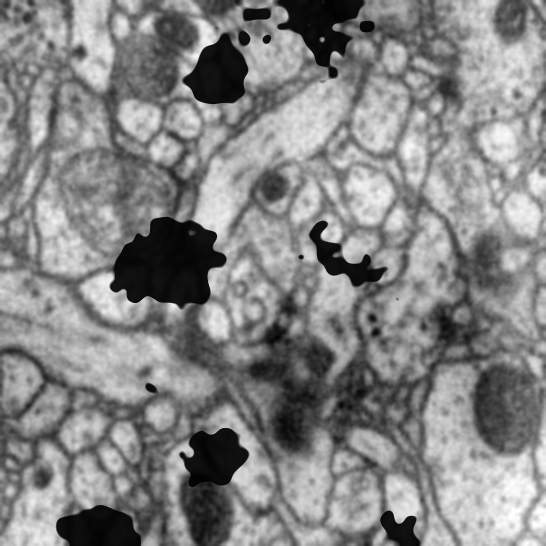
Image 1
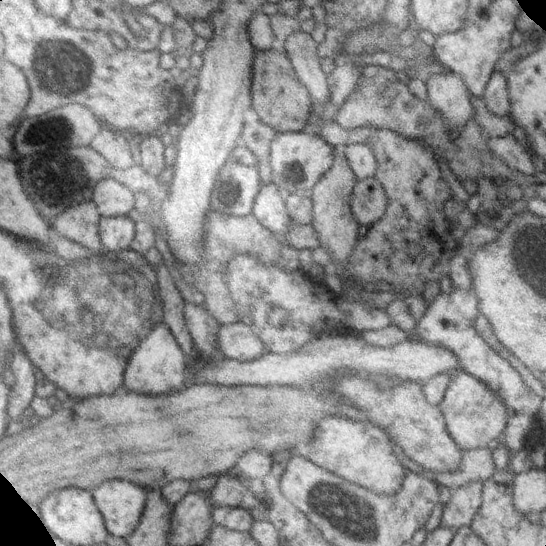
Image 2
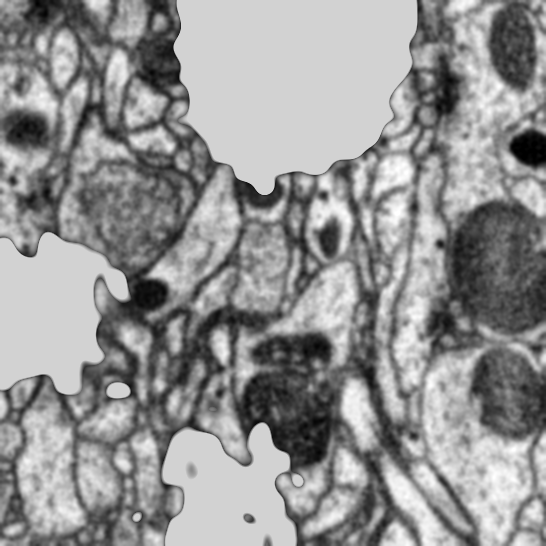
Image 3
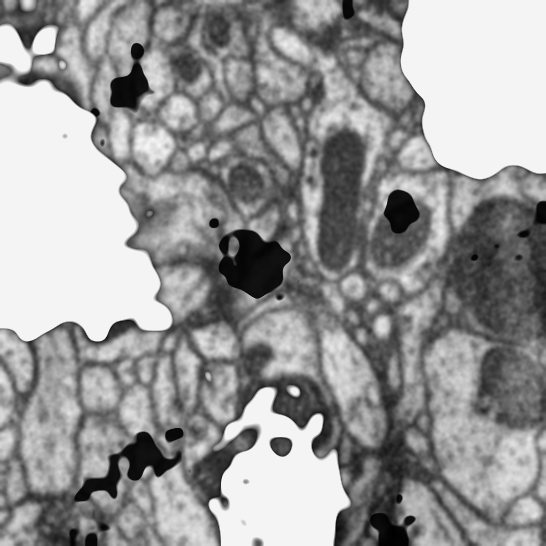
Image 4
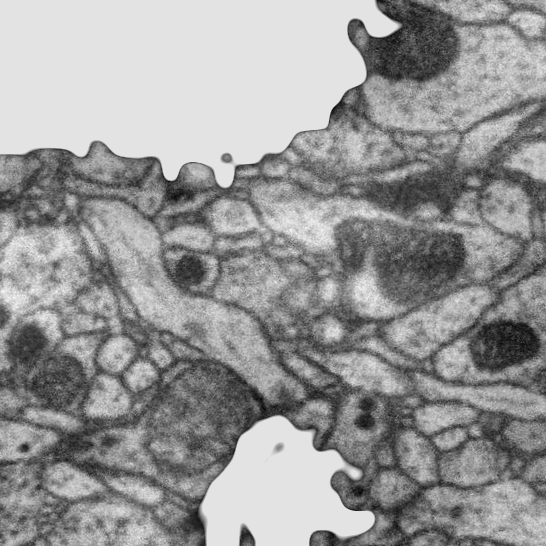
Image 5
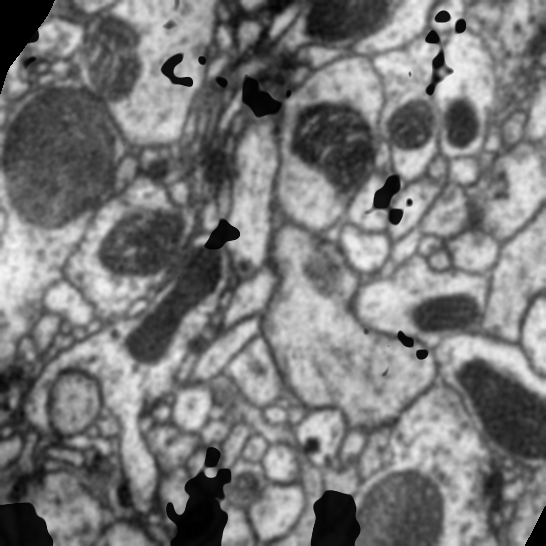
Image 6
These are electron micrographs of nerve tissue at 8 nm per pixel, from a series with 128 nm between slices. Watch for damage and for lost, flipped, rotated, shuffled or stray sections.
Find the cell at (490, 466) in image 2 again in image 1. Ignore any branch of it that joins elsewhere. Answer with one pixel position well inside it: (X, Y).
(312, 541)

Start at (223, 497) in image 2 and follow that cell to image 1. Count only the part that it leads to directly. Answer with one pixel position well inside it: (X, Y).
(124, 434)

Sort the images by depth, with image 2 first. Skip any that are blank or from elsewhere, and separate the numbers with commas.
2, 1, 5, 3, 4, 6

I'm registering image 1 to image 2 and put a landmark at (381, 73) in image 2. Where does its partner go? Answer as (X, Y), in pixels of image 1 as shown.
(474, 167)

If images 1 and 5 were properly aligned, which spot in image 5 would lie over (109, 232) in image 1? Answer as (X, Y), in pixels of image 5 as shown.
(224, 435)

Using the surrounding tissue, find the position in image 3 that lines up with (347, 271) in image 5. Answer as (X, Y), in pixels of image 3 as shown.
(279, 347)

